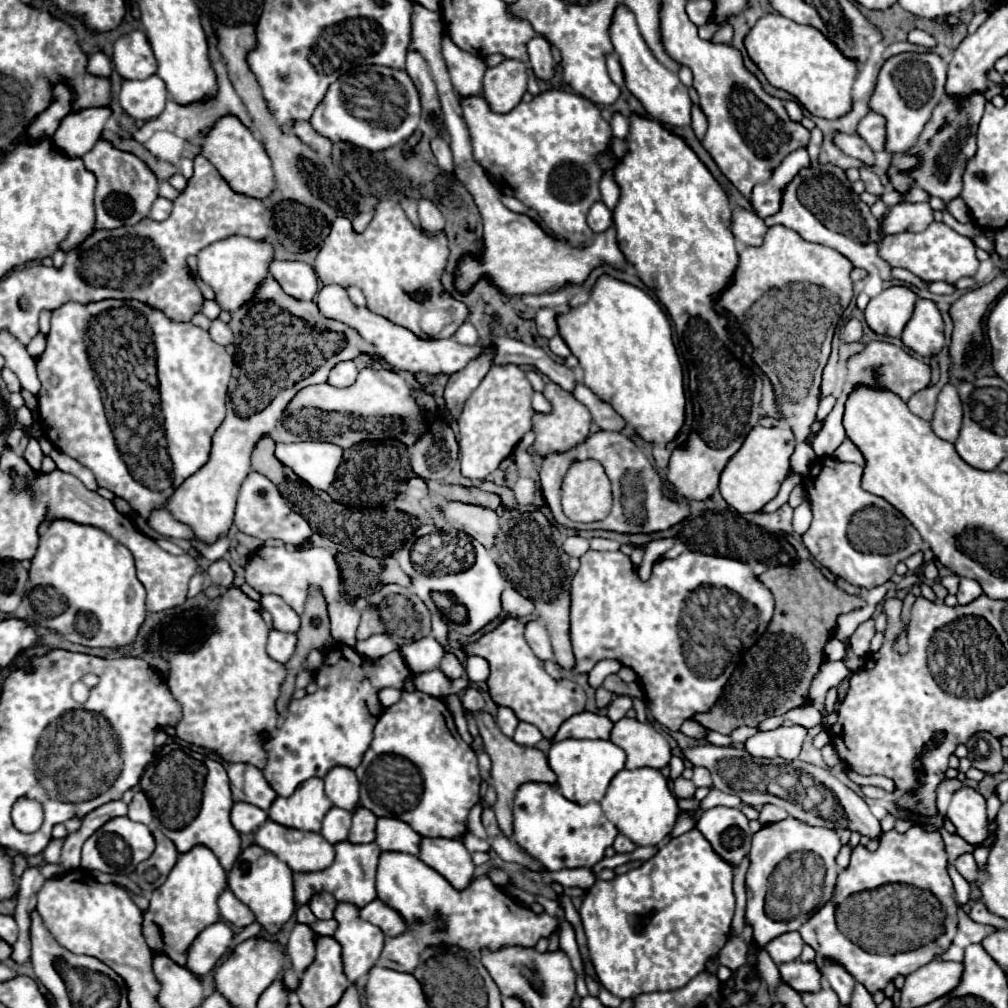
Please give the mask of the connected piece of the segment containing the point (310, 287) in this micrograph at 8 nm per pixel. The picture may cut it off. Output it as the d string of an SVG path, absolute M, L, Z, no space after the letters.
M274 260L270 266L270 274L282 286L282 290L296 300L314 300L318 294L316 272L306 262Z

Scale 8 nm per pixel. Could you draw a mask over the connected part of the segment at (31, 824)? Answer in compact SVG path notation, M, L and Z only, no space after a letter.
M18 798L12 806L12 822L20 832L34 832L42 826L42 804L34 798Z

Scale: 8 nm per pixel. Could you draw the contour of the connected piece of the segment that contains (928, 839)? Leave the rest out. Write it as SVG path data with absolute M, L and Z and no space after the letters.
M912 826L904 834L890 830L884 832L882 838L878 840L878 850L870 852L862 844L858 844L852 850L848 868L838 874L834 896L806 924L802 924L798 932L802 940L814 948L816 952L814 962L818 968L822 968L822 962L826 960L838 962L846 972L852 974L856 982L866 986L870 994L876 994L878 990L884 990L886 984L892 982L896 976L908 976L910 972L932 962L934 958L938 958L948 950L958 924L958 916L956 916L958 904L954 902L952 896L954 896L954 886L948 876L948 854L944 850L942 836L938 832L928 832L920 826Z

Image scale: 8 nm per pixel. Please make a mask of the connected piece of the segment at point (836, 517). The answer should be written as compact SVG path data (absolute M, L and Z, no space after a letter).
M820 458L812 464L810 472L804 476L804 488L814 512L814 520L802 538L804 546L820 566L828 568L832 574L844 578L852 586L870 590L888 582L896 564L920 552L924 542L918 530L914 530L902 514L888 512L896 510L894 506L862 490L860 478L862 468L858 464L846 464L832 458Z

